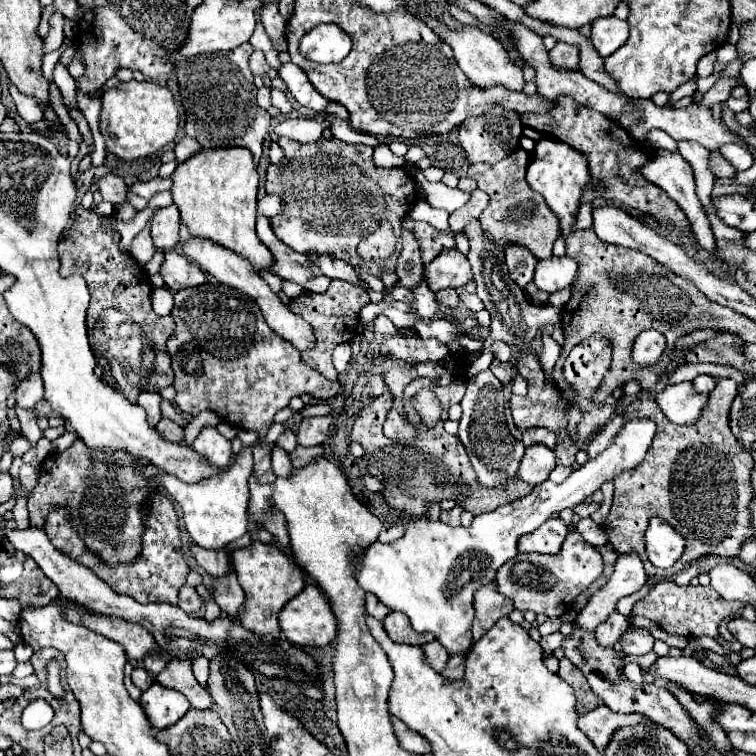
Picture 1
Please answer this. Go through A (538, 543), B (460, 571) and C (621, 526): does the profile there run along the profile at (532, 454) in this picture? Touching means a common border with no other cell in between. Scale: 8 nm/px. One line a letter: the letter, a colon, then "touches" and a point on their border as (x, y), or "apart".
A: apart
B: touches (540, 482)
C: apart

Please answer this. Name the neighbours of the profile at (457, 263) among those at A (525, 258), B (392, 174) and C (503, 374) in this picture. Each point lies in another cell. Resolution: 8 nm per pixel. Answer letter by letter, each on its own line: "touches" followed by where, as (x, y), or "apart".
A: apart
B: apart
C: apart

